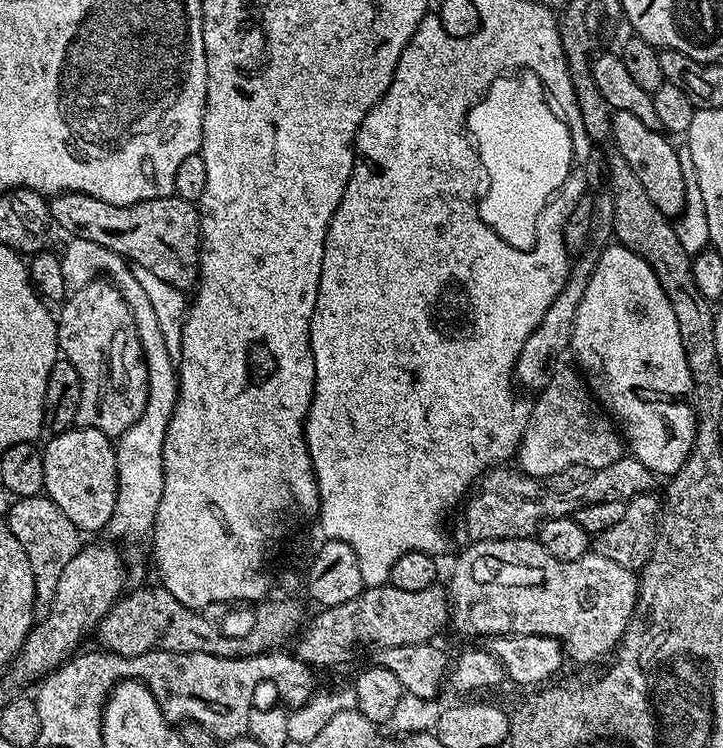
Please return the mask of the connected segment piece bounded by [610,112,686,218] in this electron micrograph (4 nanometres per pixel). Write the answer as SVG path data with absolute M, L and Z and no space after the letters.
M613 112L611 143L616 143L615 151L630 164L638 182L646 190L646 195L662 214L669 218L679 217L686 202L686 182L682 178L682 162L678 162L677 145L672 145L663 131L646 126L635 114Z

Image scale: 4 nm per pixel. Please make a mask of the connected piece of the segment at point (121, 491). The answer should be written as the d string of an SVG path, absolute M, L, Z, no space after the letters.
M72 238L69 241L69 244L64 248L64 252L61 251L59 253L60 262L64 265L62 278L66 278L66 286L69 290L75 290L80 287L82 281L95 280L99 276L106 278L108 283L114 285L118 290L118 294L122 294L122 298L126 298L126 306L130 306L130 314L134 314L134 326L138 330L138 342L142 346L142 354L148 367L148 397L146 398L146 406L142 410L138 422L134 422L134 426L130 426L130 430L126 430L115 441L118 490L116 491L116 501L114 502L114 514L110 518L106 529L107 535L113 536L113 538L111 537L113 541L140 540L143 536L145 539L156 524L158 502L162 502L166 430L170 426L170 418L174 414L174 406L176 405L178 390L180 389L178 364L170 354L170 351L166 350L165 335L162 334L157 314L153 311L153 305L149 301L149 296L142 290L141 283L134 278L132 264L125 260L124 257L114 254L114 250L106 250L106 246L98 246L98 242L90 242L89 240L81 240L79 238Z

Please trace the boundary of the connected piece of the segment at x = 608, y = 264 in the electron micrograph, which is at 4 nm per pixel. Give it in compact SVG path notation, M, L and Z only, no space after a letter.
M609 243L601 252L604 253L596 256L586 294L582 294L582 302L574 318L570 352L573 357L576 355L575 363L593 397L618 425L627 451L653 474L668 478L686 462L696 433L696 412L689 400L692 379L690 366L686 366L686 350L682 350L682 334L678 334L678 322L674 319L670 298L662 294L662 286L658 286L654 270L650 270L638 254L626 250L621 244Z

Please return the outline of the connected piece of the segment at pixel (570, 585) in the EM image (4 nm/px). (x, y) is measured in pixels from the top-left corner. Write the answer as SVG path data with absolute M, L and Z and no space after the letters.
M539 539L478 540L468 544L469 548L456 560L452 577L446 583L450 597L450 620L460 632L468 636L549 636L560 641L567 659L576 664L588 664L599 656L613 651L636 605L638 576L610 558L602 558L590 550L574 562L562 562L540 545Z

